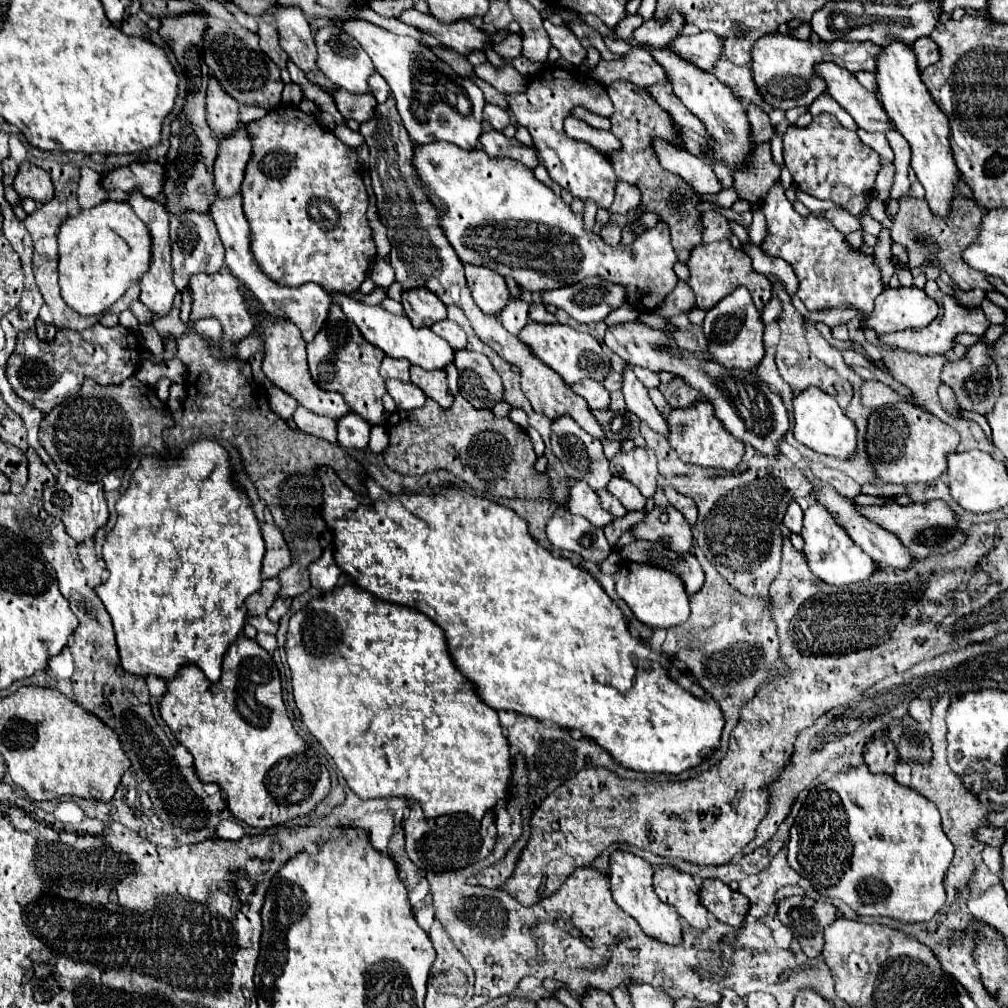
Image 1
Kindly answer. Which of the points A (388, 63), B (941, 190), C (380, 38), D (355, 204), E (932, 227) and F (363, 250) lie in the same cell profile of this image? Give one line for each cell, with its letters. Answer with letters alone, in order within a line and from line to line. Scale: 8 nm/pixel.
A C
B
D F
E

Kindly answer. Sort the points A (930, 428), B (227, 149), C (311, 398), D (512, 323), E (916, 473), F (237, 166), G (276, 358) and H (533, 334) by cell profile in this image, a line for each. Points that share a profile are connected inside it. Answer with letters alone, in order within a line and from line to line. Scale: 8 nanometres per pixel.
A E
B F
C G
D
H

